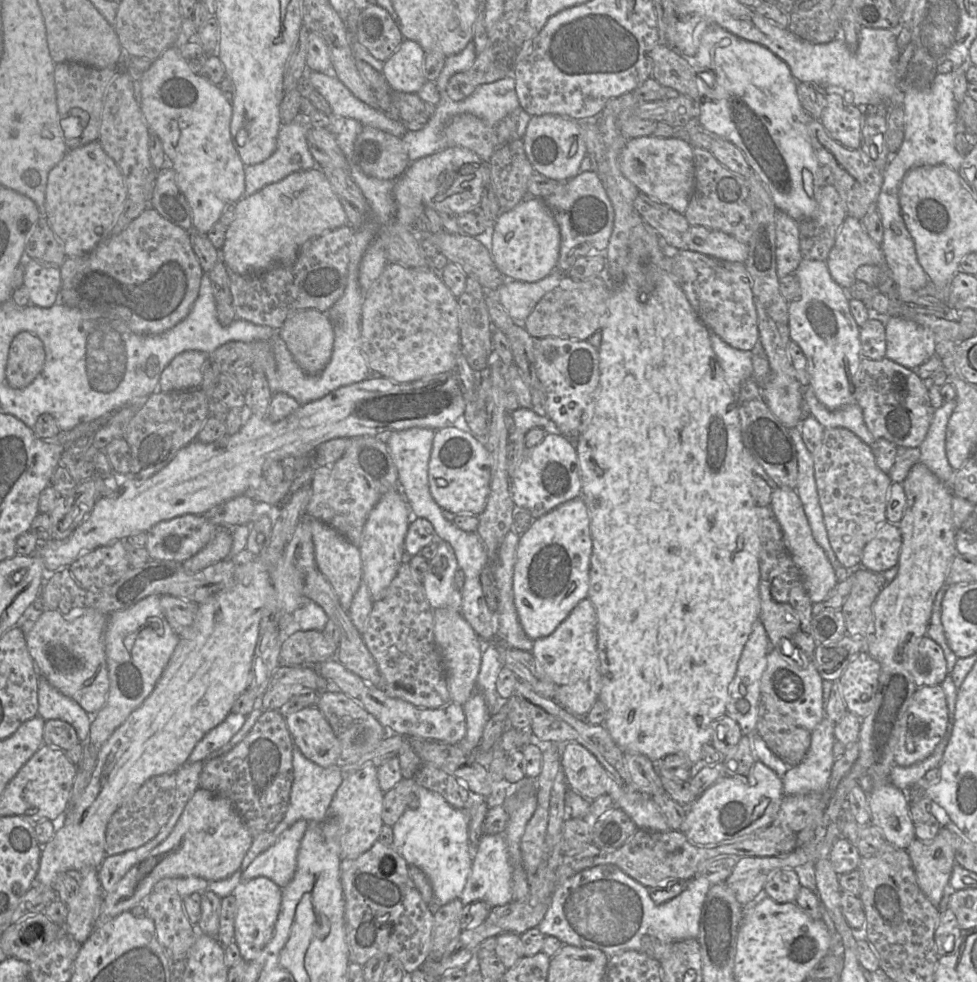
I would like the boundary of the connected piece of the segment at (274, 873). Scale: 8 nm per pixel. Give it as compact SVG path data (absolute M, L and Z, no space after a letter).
M300 819L284 830L275 843L251 862L242 873L241 882L263 876L280 888L287 886L296 872L298 851L309 824Z

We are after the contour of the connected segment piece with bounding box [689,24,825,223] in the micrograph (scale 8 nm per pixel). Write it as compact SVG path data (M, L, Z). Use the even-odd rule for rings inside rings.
M707 24L703 29L700 35L700 44L697 53L693 58L689 58L696 67L701 67L705 69L705 71L710 71L713 75L713 84L708 87L705 85L700 78L698 77L698 85L700 85L700 101L697 102L699 104L699 127L703 128L708 133L712 133L716 135L716 137L720 137L725 139L731 143L733 143L737 148L739 148L744 154L746 161L749 166L753 170L755 174L757 174L760 181L764 184L764 186L769 191L775 206L778 210L785 212L798 223L805 221L813 216L817 209L817 201L814 197L810 197L805 189L804 189L804 181L803 181L803 170L809 170L813 175L813 185L814 190L820 190L823 186L825 186L822 182L822 166L818 162L816 155L813 151L810 137L807 130L807 123L813 119L807 112L802 108L798 95L797 95L797 81L793 77L790 68L781 58L772 53L769 49L764 46L751 42L740 37L735 36L734 34L726 31L722 27L717 24Z

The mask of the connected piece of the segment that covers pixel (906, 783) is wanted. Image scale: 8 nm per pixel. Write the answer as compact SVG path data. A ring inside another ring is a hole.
M945 735L937 744L934 751L922 761L909 766L893 765L888 775L887 782L901 790L906 790L910 786L916 785L928 770L939 766L947 741L948 736Z

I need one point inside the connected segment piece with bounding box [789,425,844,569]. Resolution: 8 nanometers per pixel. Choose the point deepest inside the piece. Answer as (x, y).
(806, 489)

